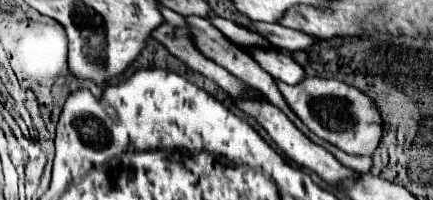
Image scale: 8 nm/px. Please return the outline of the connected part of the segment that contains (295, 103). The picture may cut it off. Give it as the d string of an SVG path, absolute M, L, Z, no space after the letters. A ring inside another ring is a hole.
M305 77L299 85L279 83L279 91L283 93L287 105L295 115L321 139L339 147L351 155L371 155L381 137L381 117L375 103L357 91L335 79L321 77Z

